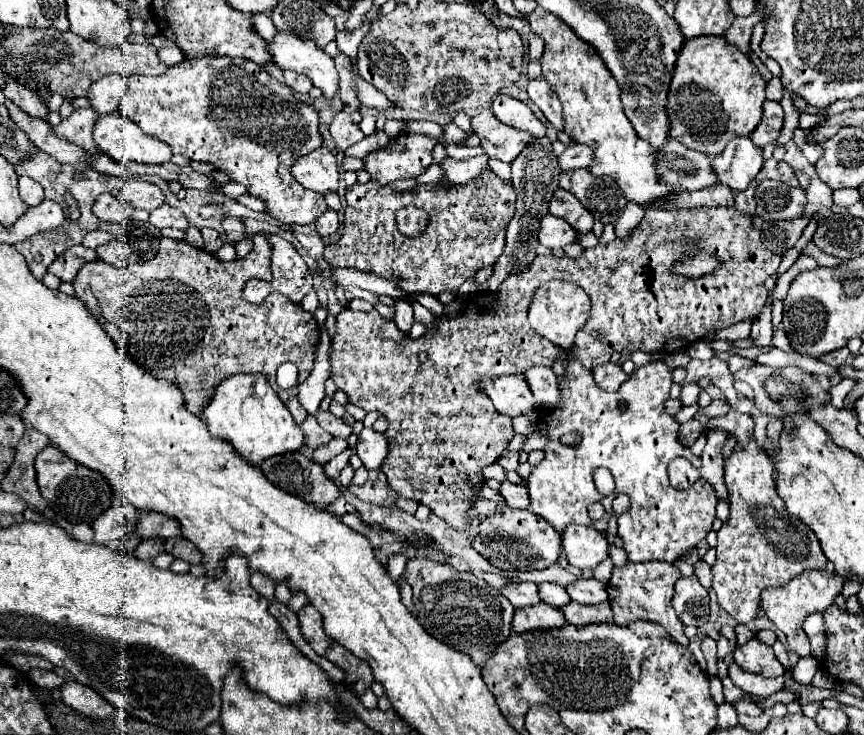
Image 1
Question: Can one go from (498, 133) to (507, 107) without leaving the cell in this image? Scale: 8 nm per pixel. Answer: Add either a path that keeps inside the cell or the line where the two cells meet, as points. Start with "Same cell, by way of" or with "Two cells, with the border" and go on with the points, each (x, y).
Two cells, with the border (490, 108), (503, 124), (512, 126), (514, 129), (518, 128), (519, 130), (529, 132), (529, 134), (534, 136), (534, 139)

